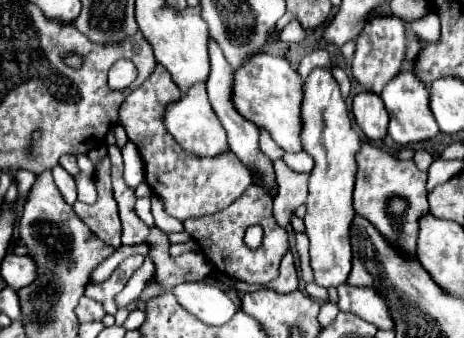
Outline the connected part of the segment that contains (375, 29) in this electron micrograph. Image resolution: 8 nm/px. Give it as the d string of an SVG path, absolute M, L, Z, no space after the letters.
M373 16L367 20L365 28L357 36L355 46L355 58L353 58L353 76L361 82L365 90L373 90L381 94L383 86L399 74L403 60L407 52L407 38L405 38L405 26L397 16Z

